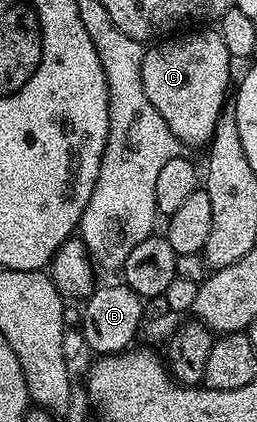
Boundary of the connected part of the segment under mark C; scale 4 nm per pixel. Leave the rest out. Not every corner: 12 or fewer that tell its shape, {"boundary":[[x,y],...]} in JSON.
{"boundary":[[220,31],[146,47],[143,90],[185,146],[208,145],[229,92]]}

